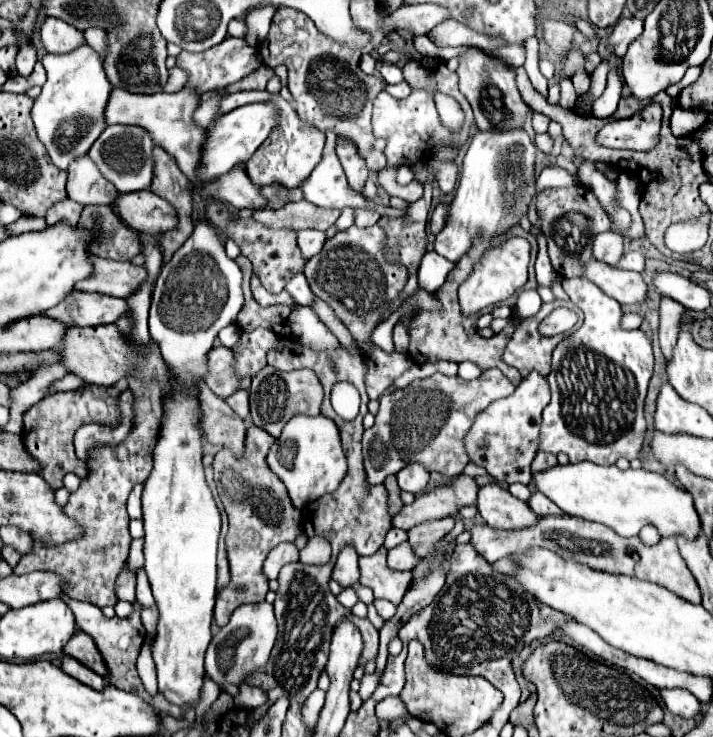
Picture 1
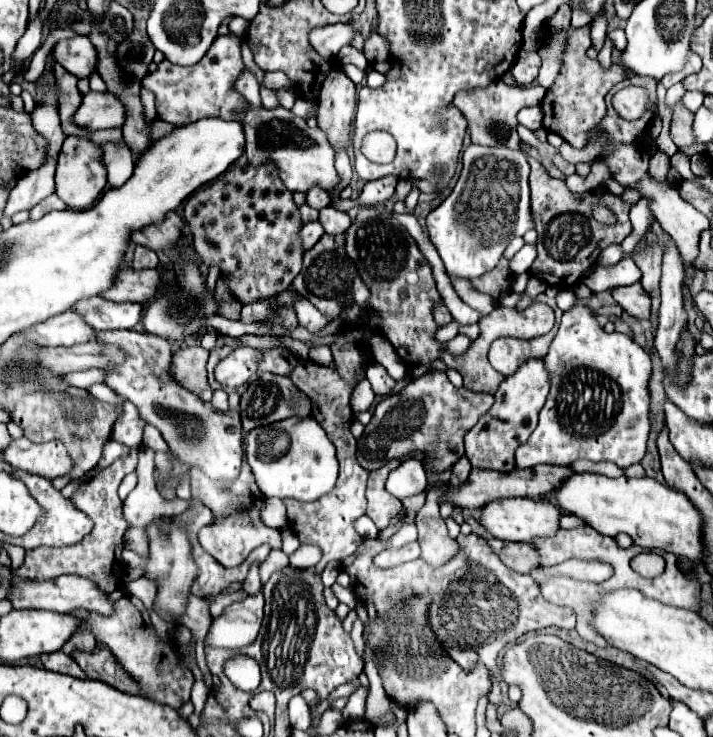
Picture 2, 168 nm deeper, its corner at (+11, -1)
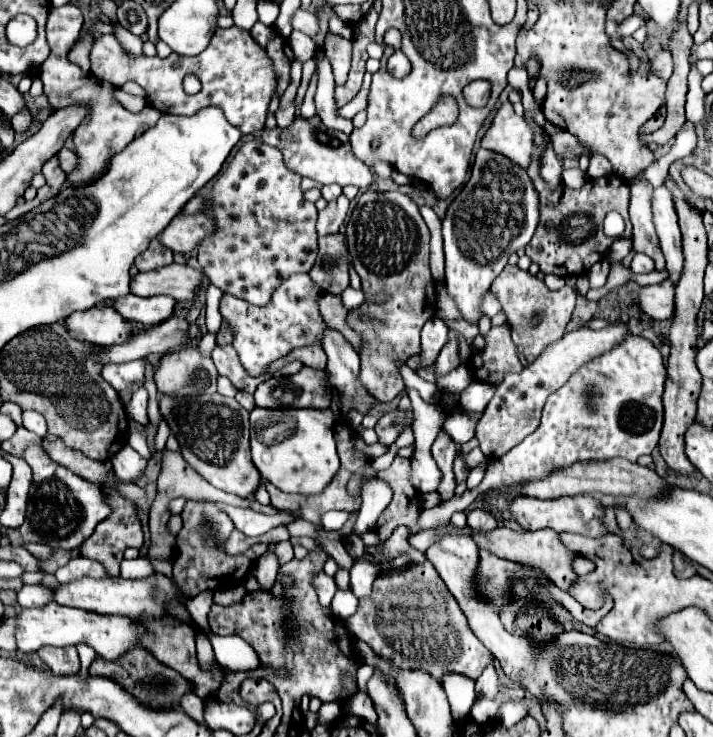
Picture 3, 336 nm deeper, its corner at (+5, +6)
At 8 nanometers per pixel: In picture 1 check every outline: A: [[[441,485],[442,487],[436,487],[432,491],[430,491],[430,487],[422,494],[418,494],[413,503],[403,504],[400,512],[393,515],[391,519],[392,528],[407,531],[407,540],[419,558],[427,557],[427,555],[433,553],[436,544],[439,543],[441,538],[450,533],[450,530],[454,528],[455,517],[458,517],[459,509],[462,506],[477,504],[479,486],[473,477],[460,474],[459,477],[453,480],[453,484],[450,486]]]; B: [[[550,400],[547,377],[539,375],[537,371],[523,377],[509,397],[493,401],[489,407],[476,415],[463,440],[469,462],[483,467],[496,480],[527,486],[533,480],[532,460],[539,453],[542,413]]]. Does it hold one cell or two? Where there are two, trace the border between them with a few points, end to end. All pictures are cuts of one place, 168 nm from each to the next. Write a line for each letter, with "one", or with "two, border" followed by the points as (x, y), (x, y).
A: two, border (454, 517), (448, 515), (441, 518), (424, 520), (407, 531)
B: one

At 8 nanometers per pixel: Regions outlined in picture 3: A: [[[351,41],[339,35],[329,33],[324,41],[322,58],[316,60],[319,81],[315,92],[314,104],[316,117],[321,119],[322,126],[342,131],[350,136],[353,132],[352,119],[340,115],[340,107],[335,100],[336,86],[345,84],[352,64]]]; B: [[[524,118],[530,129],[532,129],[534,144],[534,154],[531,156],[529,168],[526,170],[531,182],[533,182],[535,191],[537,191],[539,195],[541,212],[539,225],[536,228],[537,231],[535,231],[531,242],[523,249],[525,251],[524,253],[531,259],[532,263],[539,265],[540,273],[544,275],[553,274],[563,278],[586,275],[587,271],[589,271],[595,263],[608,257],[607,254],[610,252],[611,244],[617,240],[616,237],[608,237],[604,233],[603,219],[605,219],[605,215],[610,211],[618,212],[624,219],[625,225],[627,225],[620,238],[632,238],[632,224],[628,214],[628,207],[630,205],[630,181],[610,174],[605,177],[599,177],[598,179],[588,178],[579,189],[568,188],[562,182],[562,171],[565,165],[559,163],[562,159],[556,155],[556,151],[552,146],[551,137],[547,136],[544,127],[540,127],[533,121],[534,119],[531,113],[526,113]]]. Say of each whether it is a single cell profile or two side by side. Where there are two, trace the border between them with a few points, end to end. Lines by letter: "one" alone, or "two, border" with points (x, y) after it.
A: two, border (326, 54), (331, 70), (336, 85)
B: two, border (550, 141), (545, 146), (540, 158), (540, 176), (553, 187), (562, 182)

